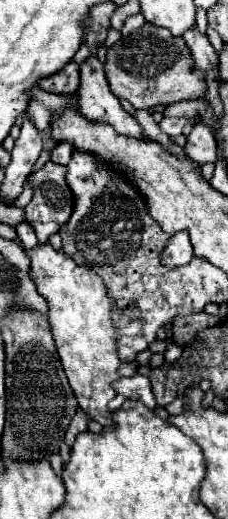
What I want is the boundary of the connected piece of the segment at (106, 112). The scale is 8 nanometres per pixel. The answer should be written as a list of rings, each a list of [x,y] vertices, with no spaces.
[[[97,55],[89,57],[89,61],[81,65],[81,85],[77,89],[77,103],[79,111],[87,119],[105,121],[113,125],[117,133],[129,137],[143,137],[139,123],[123,111],[119,99],[111,93],[103,73],[103,63],[97,59]]]

